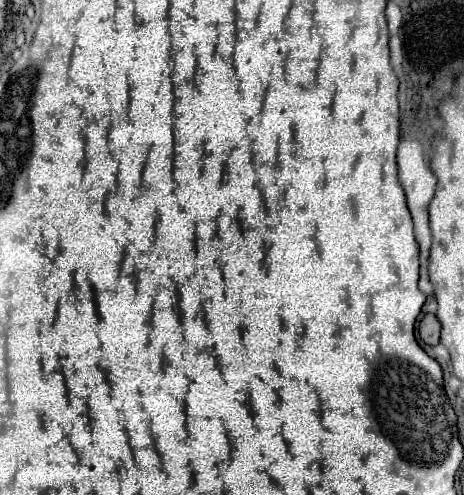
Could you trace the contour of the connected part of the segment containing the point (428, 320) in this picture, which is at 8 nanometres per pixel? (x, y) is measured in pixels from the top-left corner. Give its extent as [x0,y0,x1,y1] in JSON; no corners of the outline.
[418,313,440,345]

